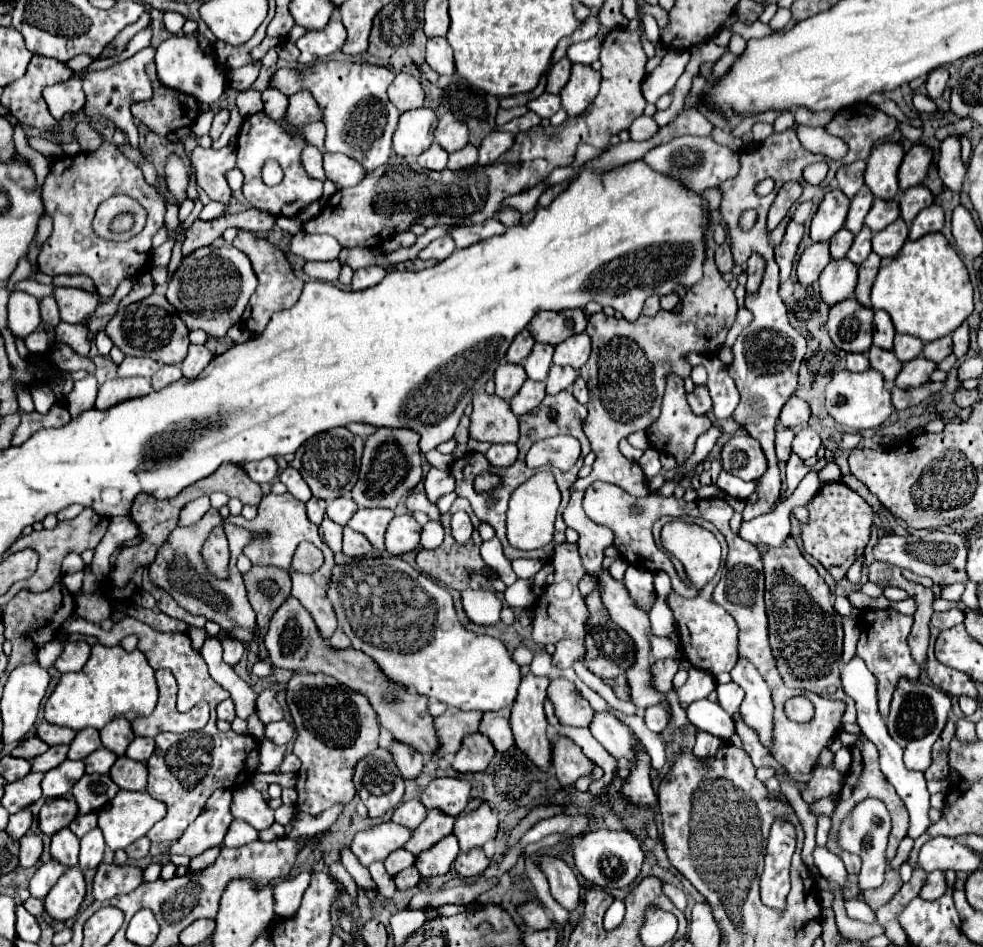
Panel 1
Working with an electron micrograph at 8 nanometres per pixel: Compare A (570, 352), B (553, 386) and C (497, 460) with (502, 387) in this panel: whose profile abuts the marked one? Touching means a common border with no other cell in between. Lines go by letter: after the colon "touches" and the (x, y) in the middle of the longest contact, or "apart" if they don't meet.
A: apart
B: apart
C: apart

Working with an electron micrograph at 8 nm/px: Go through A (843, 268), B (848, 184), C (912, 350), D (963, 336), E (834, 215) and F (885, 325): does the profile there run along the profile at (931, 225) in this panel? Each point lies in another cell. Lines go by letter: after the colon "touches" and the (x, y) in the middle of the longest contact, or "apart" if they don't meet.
A: apart
B: apart
C: apart
D: apart
E: apart
F: apart

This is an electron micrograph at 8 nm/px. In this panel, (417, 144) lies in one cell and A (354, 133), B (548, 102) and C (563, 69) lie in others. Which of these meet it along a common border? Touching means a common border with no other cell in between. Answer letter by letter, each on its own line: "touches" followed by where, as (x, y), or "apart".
A: touches (395, 131)
B: apart
C: apart

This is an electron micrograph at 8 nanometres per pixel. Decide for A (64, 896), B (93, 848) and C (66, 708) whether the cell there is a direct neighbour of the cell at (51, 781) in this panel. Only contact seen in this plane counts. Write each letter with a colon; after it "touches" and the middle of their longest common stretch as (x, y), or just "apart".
A: apart
B: apart
C: apart

